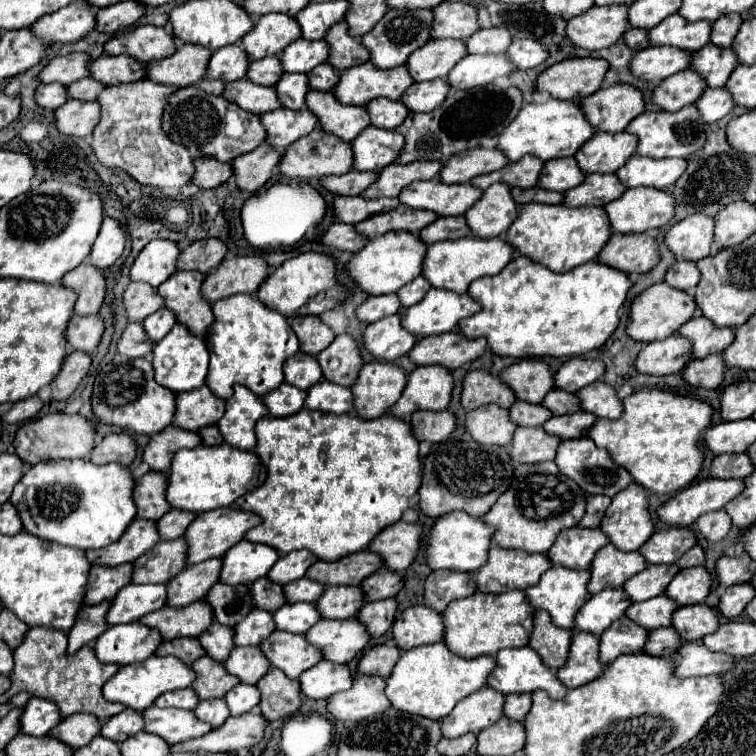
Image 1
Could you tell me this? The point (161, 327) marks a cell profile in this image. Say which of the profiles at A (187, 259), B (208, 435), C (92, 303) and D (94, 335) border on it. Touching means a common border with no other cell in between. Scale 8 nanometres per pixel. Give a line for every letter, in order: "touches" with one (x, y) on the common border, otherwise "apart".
A: apart
B: apart
C: apart
D: apart

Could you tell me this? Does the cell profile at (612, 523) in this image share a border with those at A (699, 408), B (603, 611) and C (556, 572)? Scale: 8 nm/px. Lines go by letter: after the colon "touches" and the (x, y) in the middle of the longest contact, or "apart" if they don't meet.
A: touches (642, 486)
B: apart
C: apart

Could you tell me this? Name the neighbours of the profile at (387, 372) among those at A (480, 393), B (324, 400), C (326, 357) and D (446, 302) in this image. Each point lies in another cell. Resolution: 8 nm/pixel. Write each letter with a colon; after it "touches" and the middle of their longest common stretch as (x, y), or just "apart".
A: apart
B: touches (353, 399)
C: touches (357, 375)
D: apart

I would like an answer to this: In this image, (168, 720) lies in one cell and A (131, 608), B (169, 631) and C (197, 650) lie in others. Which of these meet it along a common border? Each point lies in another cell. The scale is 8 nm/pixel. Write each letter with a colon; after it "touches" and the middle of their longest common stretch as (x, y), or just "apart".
A: apart
B: apart
C: apart

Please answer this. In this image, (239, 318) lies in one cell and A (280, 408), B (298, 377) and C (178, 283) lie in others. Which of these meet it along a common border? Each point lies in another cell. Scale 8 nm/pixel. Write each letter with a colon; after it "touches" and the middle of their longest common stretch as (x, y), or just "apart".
A: touches (273, 389)
B: touches (283, 365)
C: touches (213, 321)

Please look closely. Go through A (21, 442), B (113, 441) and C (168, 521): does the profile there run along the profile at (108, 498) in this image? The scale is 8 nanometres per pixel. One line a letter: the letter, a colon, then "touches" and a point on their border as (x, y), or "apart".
A: touches (58, 459)
B: touches (106, 462)
C: apart

